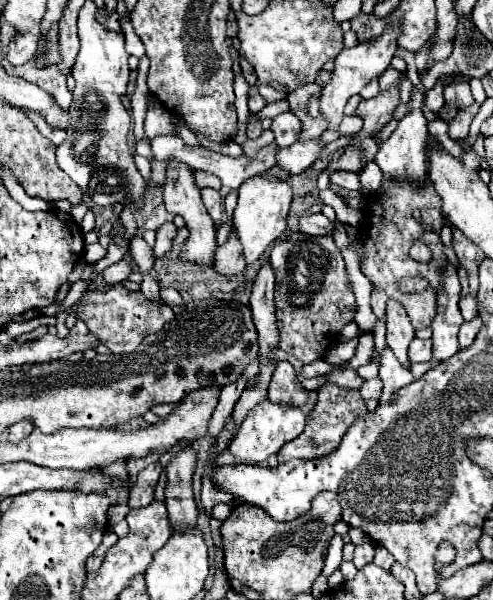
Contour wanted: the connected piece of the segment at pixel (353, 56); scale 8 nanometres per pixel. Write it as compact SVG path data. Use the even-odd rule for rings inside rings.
M386 30L386 34L382 38L378 38L378 42L374 42L370 46L358 44L358 46L354 46L350 50L342 50L336 56L336 66L334 66L332 80L322 88L322 94L320 94L320 116L328 122L328 130L338 130L348 98L354 96L354 94L360 94L360 90L370 80L382 76L386 72L386 68L390 66L390 60L394 56L394 52L396 52L394 30Z

